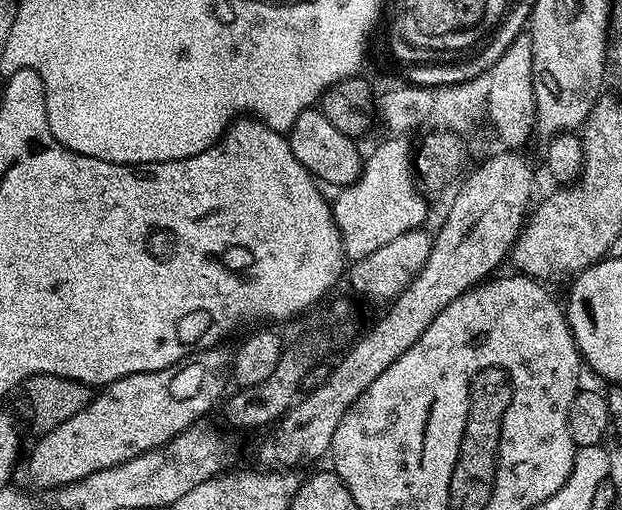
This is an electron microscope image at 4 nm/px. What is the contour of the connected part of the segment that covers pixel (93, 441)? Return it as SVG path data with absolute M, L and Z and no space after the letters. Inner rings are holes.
M213 348L197 350L191 358L174 366L109 382L82 412L74 412L70 420L62 420L58 428L45 430L37 437L40 439L28 458L28 474L33 484L52 492L58 486L77 482L147 450L165 446L183 430L197 425L203 414L211 412L212 405L225 397L224 381L228 382L229 378L229 351Z

